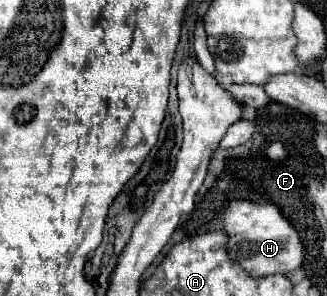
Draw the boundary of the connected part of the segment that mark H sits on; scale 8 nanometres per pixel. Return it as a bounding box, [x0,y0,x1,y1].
[224,200,304,275]

